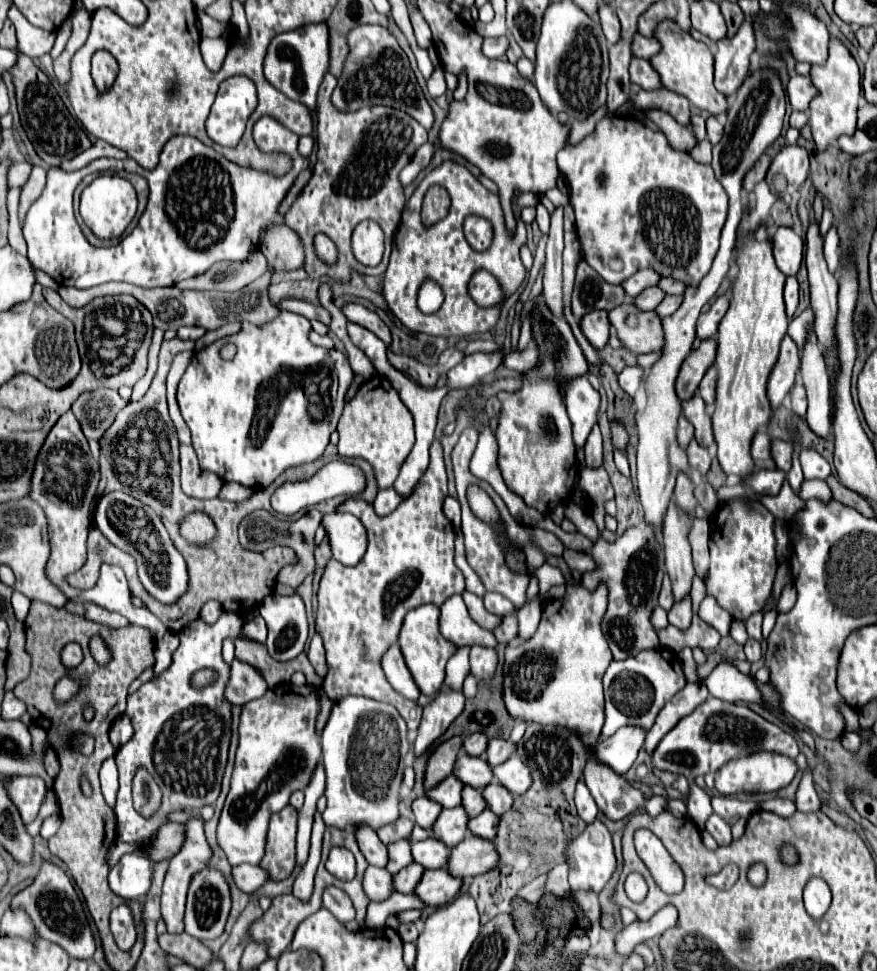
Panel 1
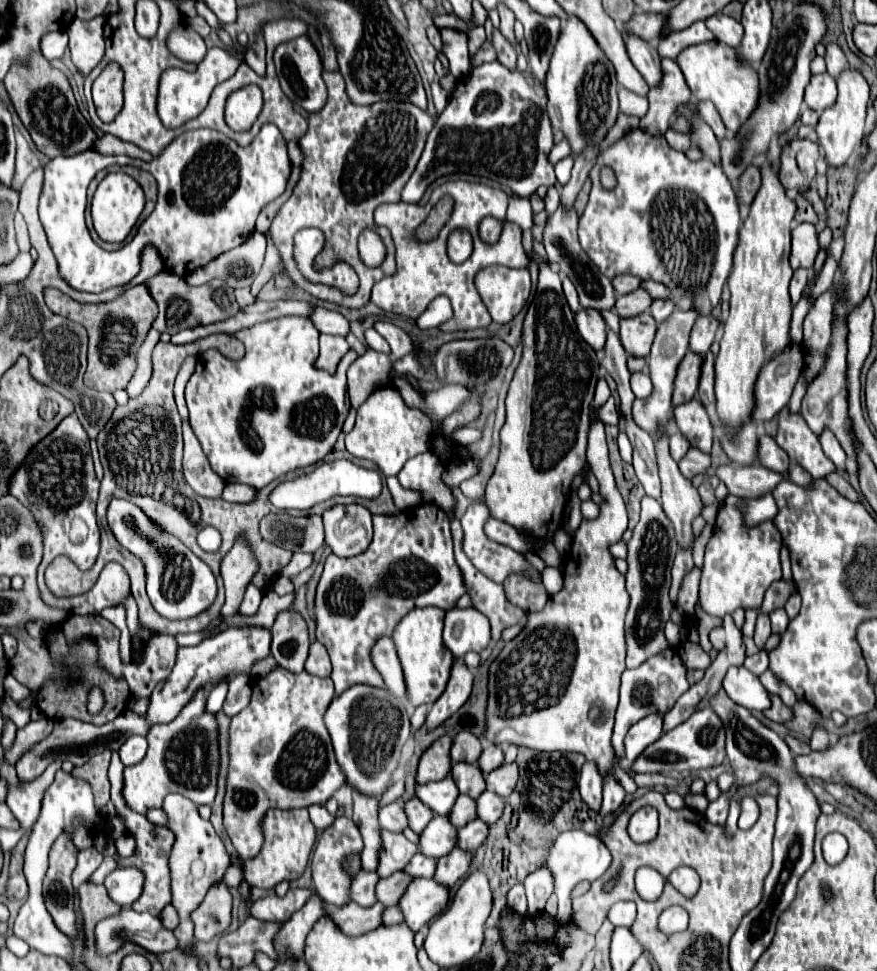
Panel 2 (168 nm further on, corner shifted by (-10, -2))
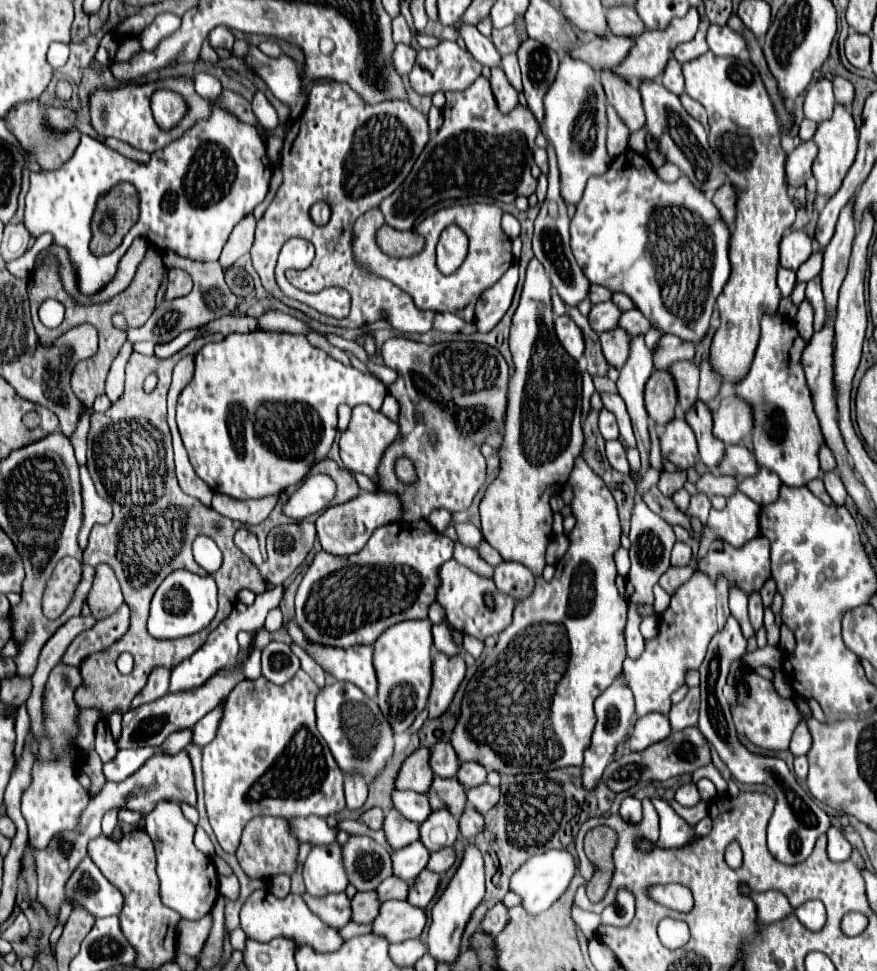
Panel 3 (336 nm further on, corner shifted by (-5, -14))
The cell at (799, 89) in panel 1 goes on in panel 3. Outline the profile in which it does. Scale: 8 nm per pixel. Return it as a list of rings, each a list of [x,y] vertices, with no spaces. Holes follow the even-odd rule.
[[[819,79],[815,85],[811,85],[807,89],[803,111],[805,111],[807,119],[821,123],[833,115],[833,105],[835,105],[835,97],[833,97],[831,81]]]

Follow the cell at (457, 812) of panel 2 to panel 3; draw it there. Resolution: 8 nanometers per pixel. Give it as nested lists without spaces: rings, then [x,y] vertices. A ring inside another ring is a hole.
[[[433,811],[431,817],[423,823],[423,843],[429,851],[439,851],[441,847],[449,847],[455,843],[459,835],[457,819],[449,815],[449,811]]]

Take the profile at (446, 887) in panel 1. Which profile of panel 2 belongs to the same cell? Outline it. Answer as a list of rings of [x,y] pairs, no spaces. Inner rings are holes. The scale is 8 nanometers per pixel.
[[[414,879],[406,887],[398,907],[406,925],[412,931],[420,931],[434,915],[442,913],[448,905],[448,889],[434,883],[434,879]]]

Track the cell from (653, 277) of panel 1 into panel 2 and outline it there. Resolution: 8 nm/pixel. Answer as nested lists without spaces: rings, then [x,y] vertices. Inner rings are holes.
[[[618,275],[612,279],[612,285],[614,285],[616,295],[626,295],[640,287],[640,279],[634,279],[632,275]]]

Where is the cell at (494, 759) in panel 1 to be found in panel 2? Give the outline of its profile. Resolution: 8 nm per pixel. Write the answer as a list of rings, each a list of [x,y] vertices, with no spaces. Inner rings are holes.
[[[484,745],[482,749],[482,755],[478,759],[478,767],[480,771],[486,775],[490,773],[494,767],[500,767],[502,765],[502,759],[504,759],[504,753],[498,745]]]

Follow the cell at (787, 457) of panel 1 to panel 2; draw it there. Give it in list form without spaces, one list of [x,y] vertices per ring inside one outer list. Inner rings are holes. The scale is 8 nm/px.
[[[766,433],[758,435],[756,457],[758,457],[758,463],[762,467],[768,467],[768,469],[778,471],[778,473],[786,473],[786,469],[790,467],[790,459],[788,459],[786,451],[782,451],[778,447],[778,443],[772,437],[768,437]]]

